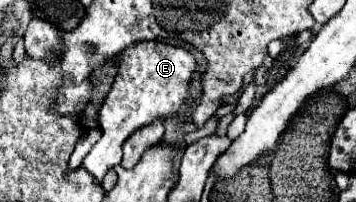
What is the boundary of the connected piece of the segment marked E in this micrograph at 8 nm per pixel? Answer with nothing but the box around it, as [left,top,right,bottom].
[82,41,196,183]

